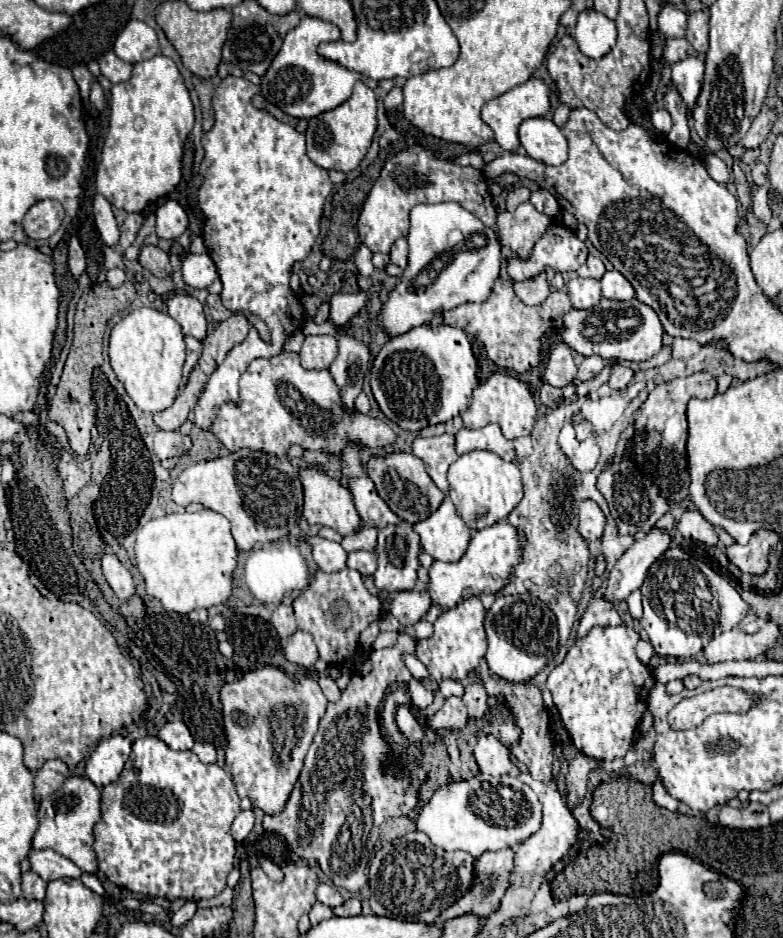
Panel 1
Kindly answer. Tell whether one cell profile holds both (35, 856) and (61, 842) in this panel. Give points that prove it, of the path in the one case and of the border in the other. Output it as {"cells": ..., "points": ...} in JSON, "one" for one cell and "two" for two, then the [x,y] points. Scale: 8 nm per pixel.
{"cells":"two","points":[[33,849],[54,850],[54,852],[58,852],[58,854],[72,860],[83,872]]}

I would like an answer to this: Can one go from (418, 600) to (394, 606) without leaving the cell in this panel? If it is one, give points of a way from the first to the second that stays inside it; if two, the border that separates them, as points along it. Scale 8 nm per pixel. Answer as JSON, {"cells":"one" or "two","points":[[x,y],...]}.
{"cells":"one","points":[[405,600]]}

